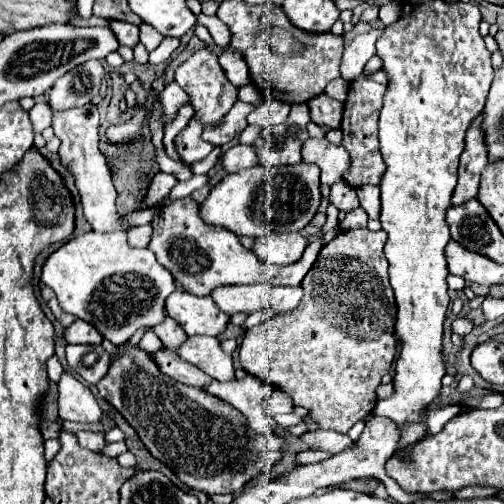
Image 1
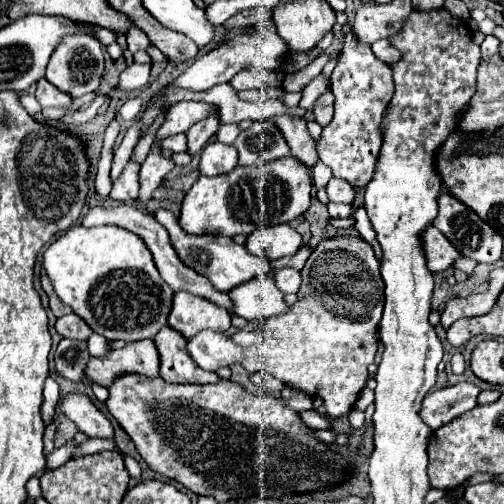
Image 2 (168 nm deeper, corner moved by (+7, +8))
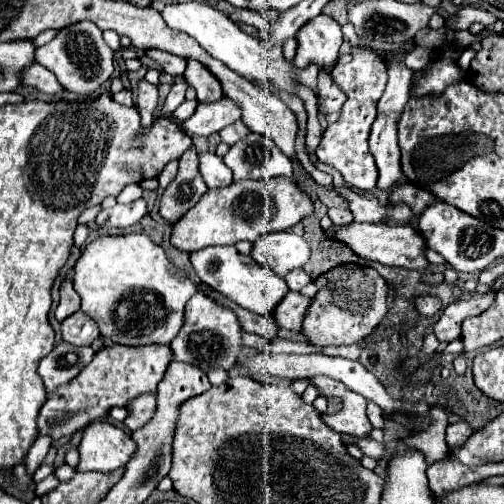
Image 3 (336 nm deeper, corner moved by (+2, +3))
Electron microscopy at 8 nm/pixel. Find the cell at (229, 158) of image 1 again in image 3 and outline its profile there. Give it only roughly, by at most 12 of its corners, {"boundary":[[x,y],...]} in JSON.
{"boundary":[[199,153],[199,173],[209,189],[227,187],[231,169],[215,153]]}

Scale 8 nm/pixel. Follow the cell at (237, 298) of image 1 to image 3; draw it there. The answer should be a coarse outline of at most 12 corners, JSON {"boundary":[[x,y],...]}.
{"boundary":[[287,293],[275,309],[275,323],[301,331],[311,297]]}

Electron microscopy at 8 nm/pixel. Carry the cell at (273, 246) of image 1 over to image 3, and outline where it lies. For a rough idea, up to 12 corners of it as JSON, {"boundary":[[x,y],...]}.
{"boundary":[[289,231],[265,233],[251,257],[279,277],[309,261],[309,245]]}

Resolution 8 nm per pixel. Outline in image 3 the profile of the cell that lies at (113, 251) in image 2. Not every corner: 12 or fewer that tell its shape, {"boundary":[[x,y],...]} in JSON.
{"boundary":[[139,233],[97,237],[81,309],[121,345],[169,345],[197,291]]}

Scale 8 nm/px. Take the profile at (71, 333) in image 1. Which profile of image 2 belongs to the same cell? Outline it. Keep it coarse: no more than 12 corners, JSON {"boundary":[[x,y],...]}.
{"boundary":[[72,312],[56,320],[62,338],[88,340],[90,326]]}

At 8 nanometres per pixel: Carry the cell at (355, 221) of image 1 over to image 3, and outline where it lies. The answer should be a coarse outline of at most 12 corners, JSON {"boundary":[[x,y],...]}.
{"boundary":[[333,207],[327,215],[333,225],[349,225],[353,215],[349,209]]}

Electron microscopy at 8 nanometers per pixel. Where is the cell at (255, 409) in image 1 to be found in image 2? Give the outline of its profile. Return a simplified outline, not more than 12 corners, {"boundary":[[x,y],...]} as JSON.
{"boundary":[[170,326],[154,336],[160,378],[170,384],[216,384],[186,352],[186,338]]}

